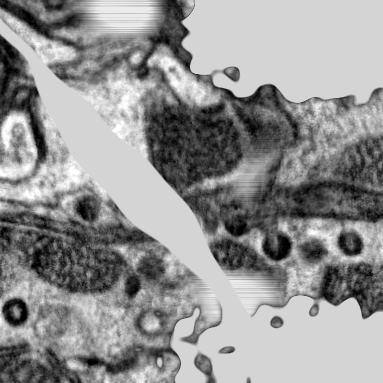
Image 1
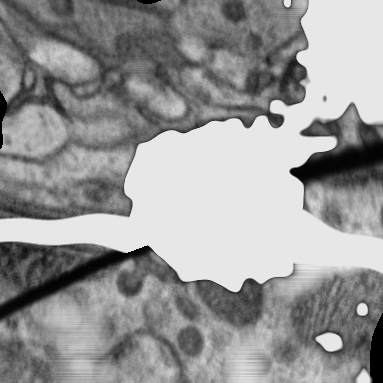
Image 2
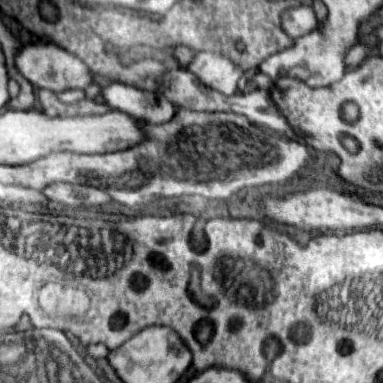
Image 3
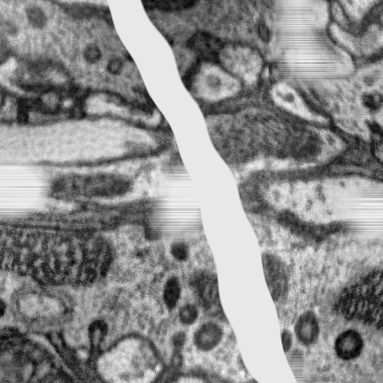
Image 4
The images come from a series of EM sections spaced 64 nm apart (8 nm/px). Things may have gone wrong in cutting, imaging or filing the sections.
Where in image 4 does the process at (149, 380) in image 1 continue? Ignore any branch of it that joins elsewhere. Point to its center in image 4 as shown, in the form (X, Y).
(131, 368)

